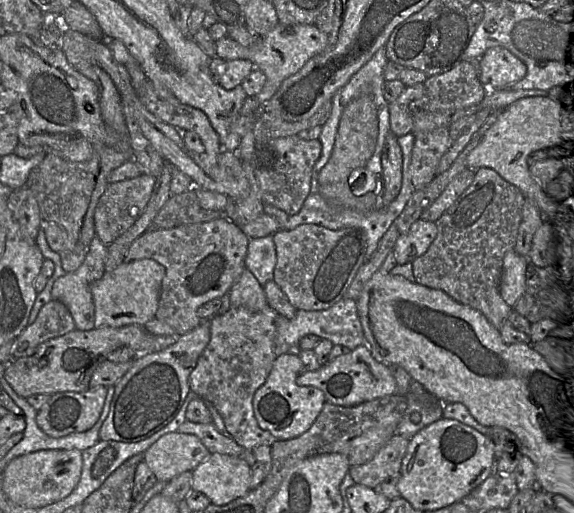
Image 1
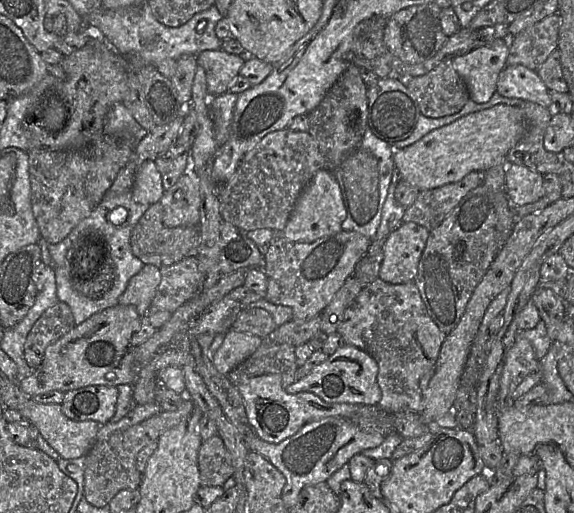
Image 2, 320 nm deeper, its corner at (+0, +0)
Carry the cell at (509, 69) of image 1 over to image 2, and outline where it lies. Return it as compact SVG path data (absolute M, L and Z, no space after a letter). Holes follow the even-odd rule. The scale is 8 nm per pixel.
M506 65L497 80L497 92L506 98L530 101L552 109L549 89L537 71L523 65Z

